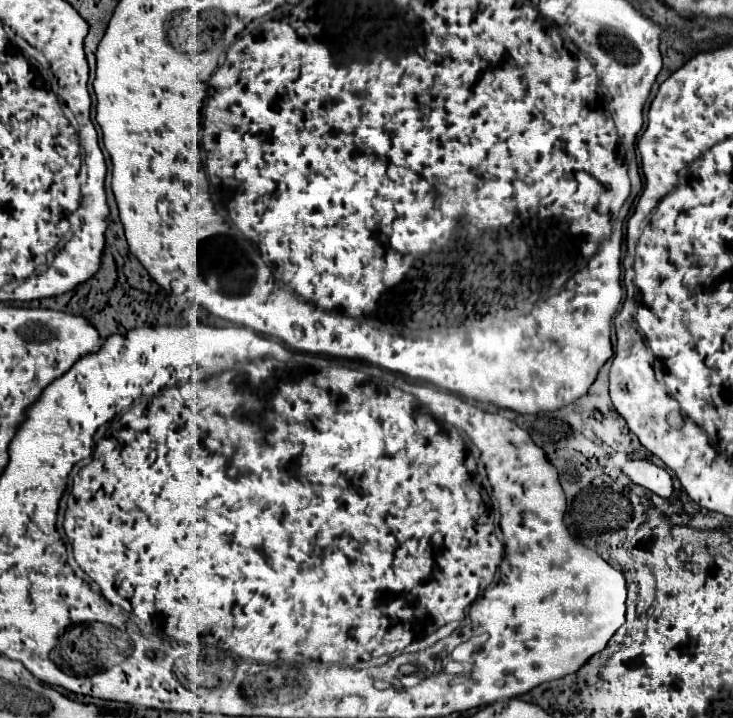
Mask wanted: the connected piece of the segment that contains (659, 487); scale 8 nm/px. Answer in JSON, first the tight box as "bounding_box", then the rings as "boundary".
{"bounding_box":[622,459,672,497],"boundary":[[[632,459],[622,465],[622,473],[628,475],[630,481],[654,491],[660,497],[672,495],[672,477],[666,469],[646,461],[646,459]]]}

